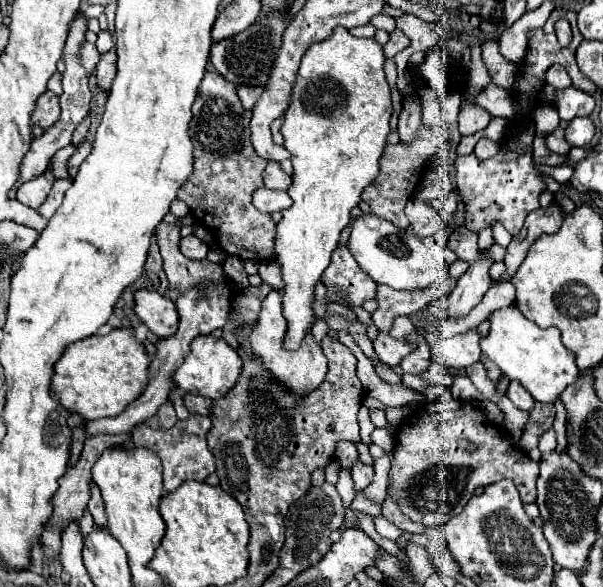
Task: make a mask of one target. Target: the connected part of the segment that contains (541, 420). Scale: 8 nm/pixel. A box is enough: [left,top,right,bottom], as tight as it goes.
[528,403,556,431]

